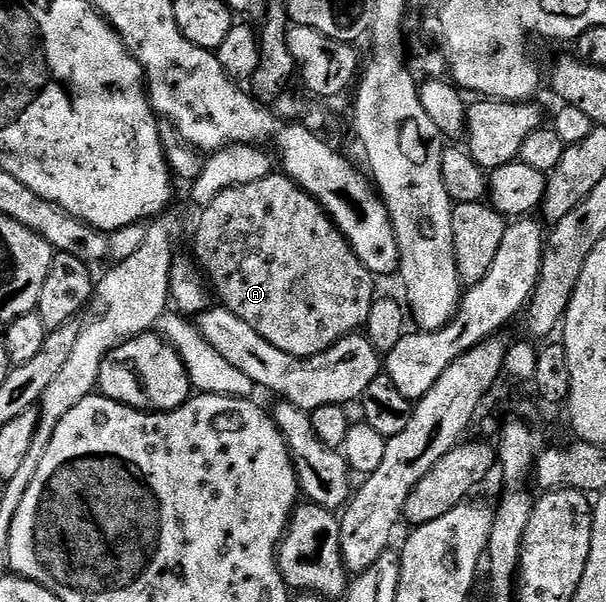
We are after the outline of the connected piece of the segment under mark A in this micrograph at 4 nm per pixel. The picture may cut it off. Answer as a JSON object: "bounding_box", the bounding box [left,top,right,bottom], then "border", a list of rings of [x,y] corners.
{"bounding_box":[193,172,376,358],"border":[[[275,172],[264,180],[256,180],[256,184],[228,188],[224,192],[220,192],[220,196],[216,196],[216,200],[201,207],[200,214],[202,214],[202,219],[199,220],[198,231],[194,234],[193,257],[203,275],[208,279],[217,301],[232,312],[236,312],[236,316],[240,316],[240,320],[245,320],[251,328],[256,328],[256,332],[260,332],[260,336],[264,336],[264,340],[268,340],[268,344],[276,344],[276,348],[280,348],[280,352],[288,352],[288,356],[311,358],[332,348],[341,338],[347,338],[348,335],[361,331],[365,327],[376,301],[375,275],[370,274],[368,268],[356,256],[356,252],[352,250],[344,235],[338,231],[338,227],[334,225],[330,215],[326,213],[326,209],[307,190],[299,188],[285,174]]]}

